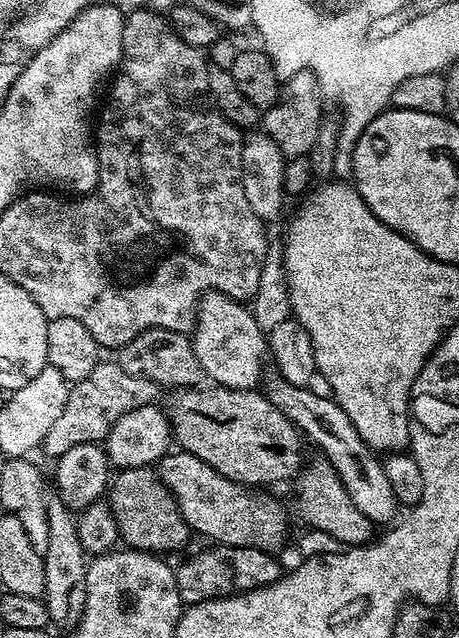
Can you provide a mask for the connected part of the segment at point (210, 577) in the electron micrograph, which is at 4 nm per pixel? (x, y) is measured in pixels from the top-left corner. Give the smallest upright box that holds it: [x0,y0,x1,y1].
[174,544,284,606]

